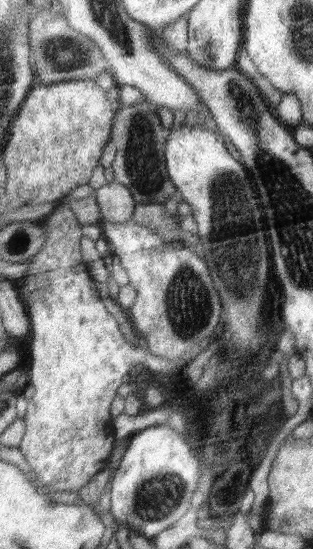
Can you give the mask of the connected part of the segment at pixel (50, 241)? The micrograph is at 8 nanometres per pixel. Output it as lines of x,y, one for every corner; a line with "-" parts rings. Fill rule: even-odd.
62,204
62,206
58,206
56,211
44,222
41,223
42,232
46,234
43,237
43,245
40,253
33,254
32,264
29,266
29,271
27,272
27,276
24,277
23,284
27,284
25,287
25,302
28,304
28,313
30,313
30,317
32,317
32,327
34,327
34,334
32,336
32,360
33,364
31,367
31,384
35,386
36,393
31,398
28,413
24,417
27,420
28,432
25,436
25,439
22,441
22,444
19,446
26,454
26,458
29,460
32,468
34,468
34,472
38,474
38,478
40,478
40,482
46,485
46,488
52,492
80,492
82,488
86,488
92,480
94,480
94,476
96,474
100,474
108,464
110,464
110,458
112,458
112,452
116,450
116,442
120,439
120,433
117,427
117,421
114,420
114,413
112,413
112,408
114,407
114,402
118,395
118,390
120,390
120,386
126,382
126,376
130,374
130,370
136,367
139,364
143,364
148,368
160,368
158,364
160,364
160,356
156,355
156,360
150,360
148,358
148,354
141,352
143,349
130,344
128,340
126,340
126,336
124,336
124,332
122,332
122,328
120,328
120,322
118,322
118,318
106,308
106,302
94,292
94,286
92,286
92,270
90,266
85,262
85,257
83,254
83,238
84,232
82,232
82,224
76,212
72,210
72,206
70,204

